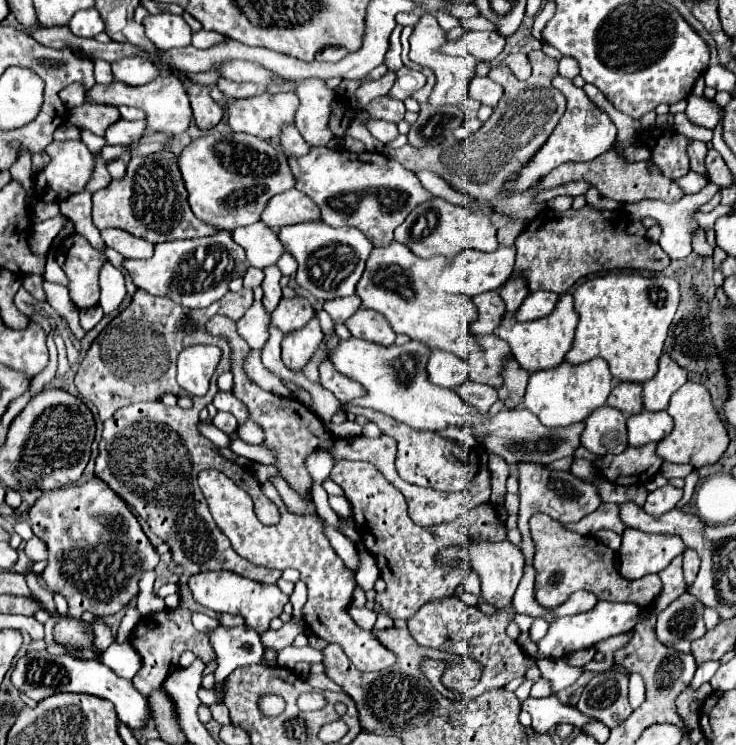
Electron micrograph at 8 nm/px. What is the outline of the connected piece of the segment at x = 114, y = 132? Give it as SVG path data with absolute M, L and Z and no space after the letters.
M120 119L108 133L104 135L108 145L134 145L144 137L146 131L146 121L126 121Z

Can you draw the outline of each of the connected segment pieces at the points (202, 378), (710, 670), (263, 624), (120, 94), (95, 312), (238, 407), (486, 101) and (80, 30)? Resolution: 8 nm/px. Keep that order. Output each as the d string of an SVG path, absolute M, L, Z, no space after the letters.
M194 345L178 357L178 383L190 395L204 395L222 357L216 345Z
M707 661L706 663L702 663L698 666L696 670L696 675L694 675L694 679L692 679L692 687L694 689L698 689L700 685L704 685L704 683L708 683L712 677L714 677L714 673L718 671L720 667L720 661Z
M208 571L208 573L198 573L192 575L190 581L190 591L194 595L194 601L200 603L202 607L208 607L216 613L230 613L230 615L240 615L244 617L244 623L252 627L258 633L268 631L268 625L274 617L282 613L282 607L288 603L288 595L284 595L278 585L266 585L266 583L256 583L252 579L240 577L232 571Z
M162 75L156 81L152 81L148 85L140 85L140 87L130 87L130 85L124 85L120 81L114 81L110 85L94 85L86 93L86 99L94 101L98 105L114 105L114 107L132 105L132 107L144 109L150 133L164 131L164 133L180 135L188 129L188 125L192 121L192 109L190 109L190 101L188 101L184 83L176 75Z
M98 305L90 307L88 311L80 311L80 325L82 325L84 331L90 331L90 329L94 329L100 323L102 317L104 317L102 307L98 307Z
M220 391L220 393L216 393L216 397L214 397L214 407L218 409L218 411L228 411L228 413L232 413L236 419L238 419L238 423L244 423L246 419L248 419L248 411L244 409L244 403L242 401L238 401L230 391Z
M476 75L472 79L472 85L470 85L470 97L480 101L482 105L494 107L500 101L500 97L502 97L502 89L500 89L500 85L490 81L488 77L478 77Z
M86 9L76 13L70 23L68 29L76 35L76 37L94 37L100 31L104 31L104 21L100 17L100 13L96 9Z

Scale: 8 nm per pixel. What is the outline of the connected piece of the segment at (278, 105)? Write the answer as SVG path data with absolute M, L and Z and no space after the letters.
M294 91L280 93L276 97L268 97L266 93L262 93L250 99L236 99L232 103L226 103L226 109L230 113L228 123L232 131L256 135L266 141L278 139L282 123L294 121L298 105L300 99Z

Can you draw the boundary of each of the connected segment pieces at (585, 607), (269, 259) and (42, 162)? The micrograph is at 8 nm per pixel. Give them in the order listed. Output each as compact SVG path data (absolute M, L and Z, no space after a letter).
M580 591L580 593L574 593L564 605L552 609L552 613L556 617L562 617L562 615L578 615L578 613L586 613L586 611L594 609L596 603L598 603L598 599L592 593Z
M258 221L256 225L234 229L232 239L246 251L248 265L258 269L276 265L282 255L282 243L262 221Z
M46 151L34 153L34 155L32 155L32 173L40 173L48 163L50 163L50 157L48 157Z

